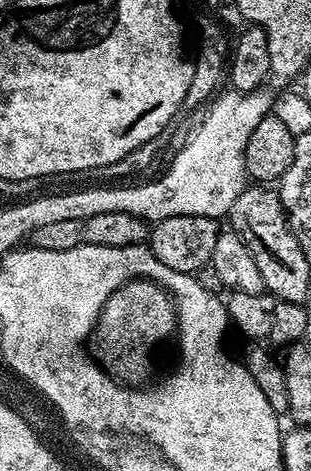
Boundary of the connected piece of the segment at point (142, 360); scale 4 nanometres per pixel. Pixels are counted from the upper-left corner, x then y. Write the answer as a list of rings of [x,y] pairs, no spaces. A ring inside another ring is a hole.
[[[132,280],[120,285],[108,302],[104,302],[102,313],[94,323],[94,331],[90,333],[88,348],[93,359],[111,377],[142,380],[150,372],[154,351],[169,336],[171,339],[175,335],[177,327],[178,313],[174,311],[169,292],[153,280]]]

